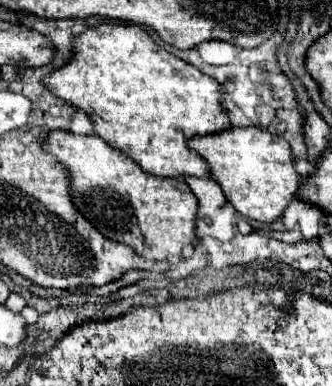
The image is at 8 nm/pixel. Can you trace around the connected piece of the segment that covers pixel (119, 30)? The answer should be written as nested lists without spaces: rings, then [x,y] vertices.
[[[98,24],[86,28],[72,40],[72,60],[52,74],[44,76],[44,86],[66,100],[68,104],[84,110],[94,124],[96,134],[112,148],[128,154],[136,164],[154,176],[202,176],[210,178],[208,164],[192,152],[186,142],[196,134],[214,134],[230,128],[230,120],[220,106],[220,86],[214,78],[202,74],[192,64],[168,54],[152,42],[152,38],[140,26],[124,24]]]

